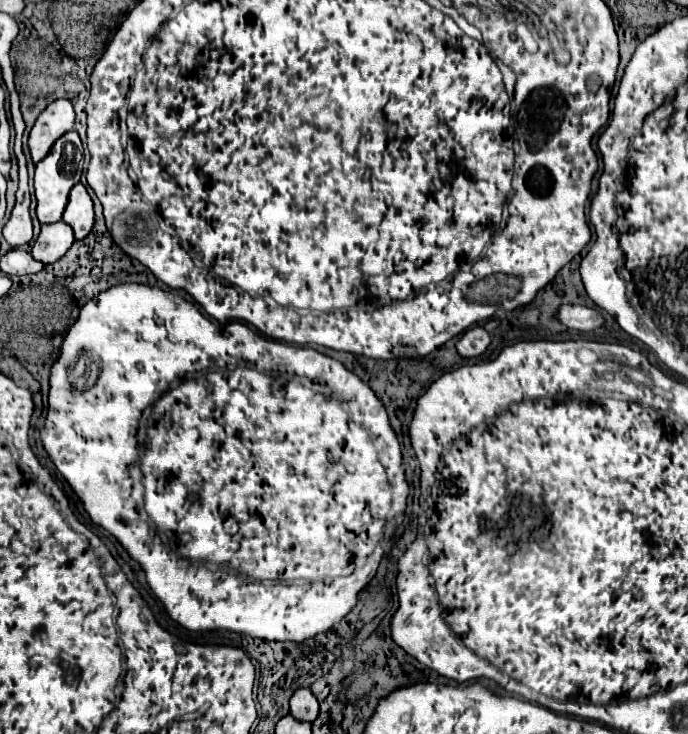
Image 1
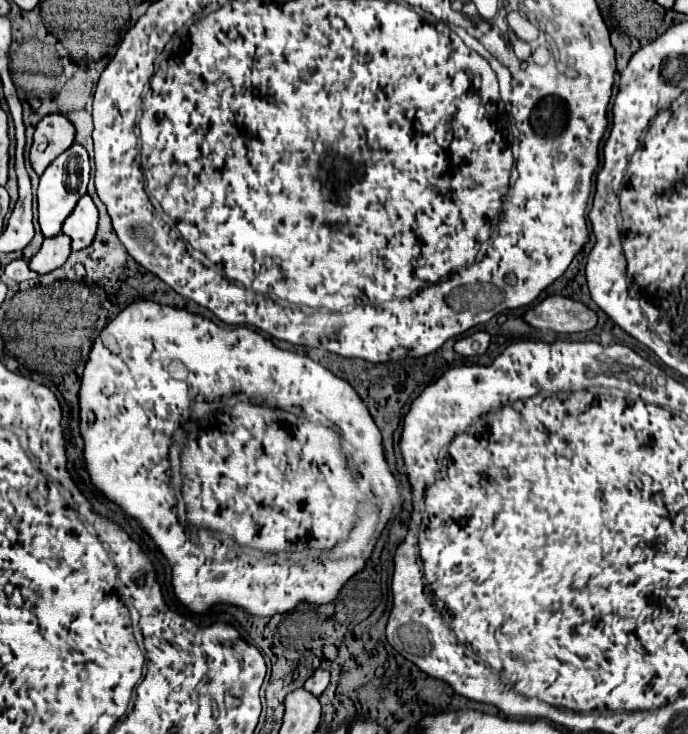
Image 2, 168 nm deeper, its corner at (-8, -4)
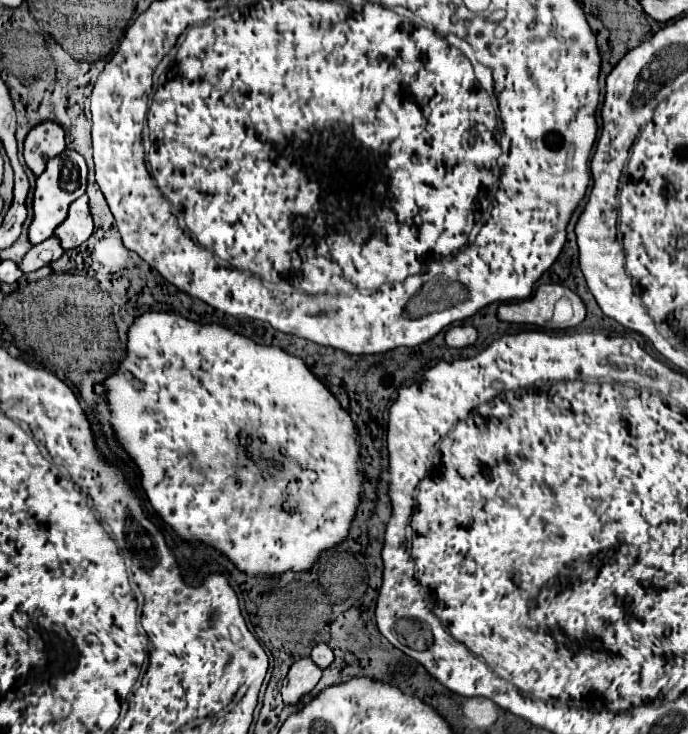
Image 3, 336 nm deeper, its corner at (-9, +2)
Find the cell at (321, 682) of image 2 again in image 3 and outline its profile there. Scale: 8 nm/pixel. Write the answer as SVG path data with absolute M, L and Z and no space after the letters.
M319 643L319 645L315 645L313 651L311 651L311 659L313 659L321 669L325 669L325 667L329 667L329 665L333 663L333 651L331 651L331 647L329 647L327 643Z

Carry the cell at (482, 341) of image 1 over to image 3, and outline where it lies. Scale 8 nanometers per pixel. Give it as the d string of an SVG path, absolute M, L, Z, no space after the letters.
M457 325L445 333L445 343L449 347L467 347L475 343L475 339L477 339L477 331L471 325Z

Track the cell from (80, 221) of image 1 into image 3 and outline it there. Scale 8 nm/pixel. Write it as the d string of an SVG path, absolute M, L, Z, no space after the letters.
M83 195L81 199L75 199L75 203L69 207L67 219L55 231L55 237L61 241L61 247L65 251L79 247L93 233L93 219L91 219L87 201L89 201L87 195Z

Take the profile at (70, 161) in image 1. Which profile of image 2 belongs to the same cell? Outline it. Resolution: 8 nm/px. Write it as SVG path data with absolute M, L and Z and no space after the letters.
M74 143L70 149L66 149L60 157L56 157L48 165L44 175L40 177L40 187L38 187L38 223L44 237L52 237L62 231L64 219L74 211L78 199L86 193L88 177L90 177L88 153L78 143Z

